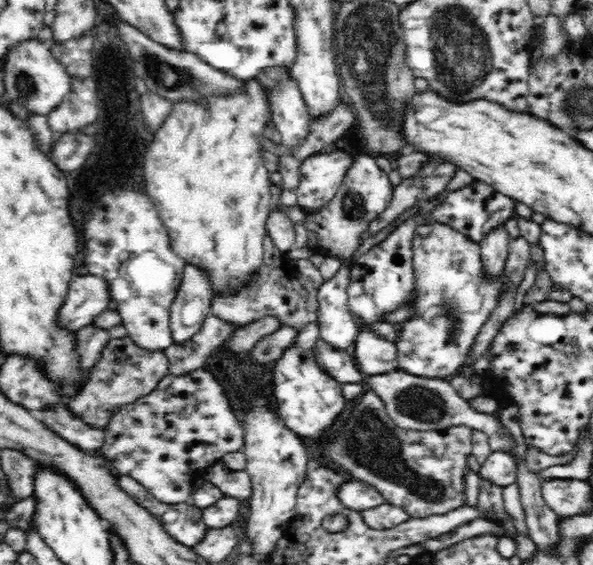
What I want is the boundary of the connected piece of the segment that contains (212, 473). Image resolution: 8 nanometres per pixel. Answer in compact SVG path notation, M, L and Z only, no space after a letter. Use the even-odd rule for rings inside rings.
M221 458L210 461L201 472L201 476L206 481L218 486L226 495L240 498L242 501L251 495L249 474L245 470L228 469Z

